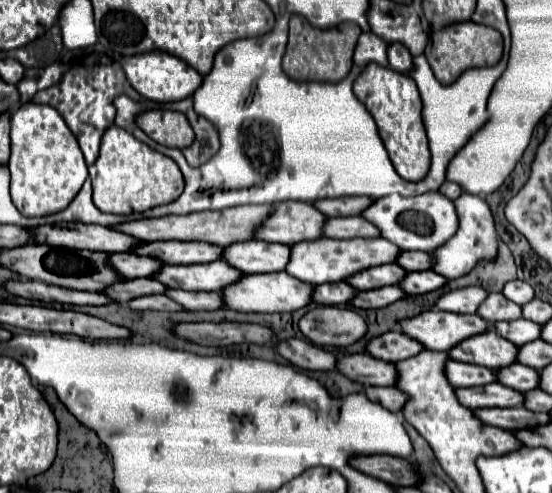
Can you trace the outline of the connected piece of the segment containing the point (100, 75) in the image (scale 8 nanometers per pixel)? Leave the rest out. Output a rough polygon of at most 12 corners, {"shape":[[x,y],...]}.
{"shape":[[117,61],[77,63],[33,101],[53,105],[85,163],[115,121],[113,99],[137,99]]}

